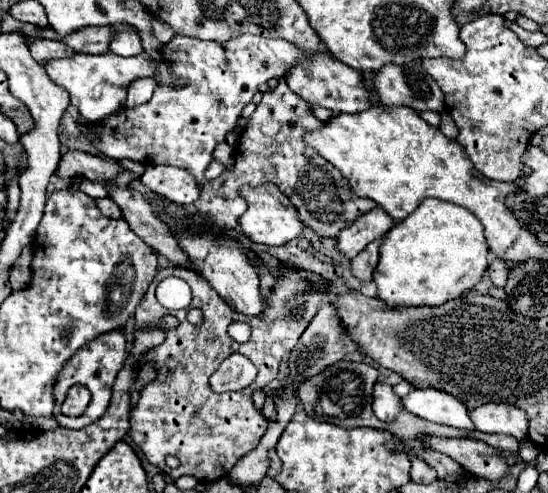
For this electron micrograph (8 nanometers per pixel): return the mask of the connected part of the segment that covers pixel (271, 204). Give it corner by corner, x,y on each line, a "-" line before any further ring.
262,184
258,188
242,186
242,196
248,200
248,210
238,218
238,222
240,222
240,230
250,240
262,242
268,246
280,246
304,232
306,226
300,220
300,214
296,212
296,208
292,208
292,202
288,200
288,196
284,196
274,184

